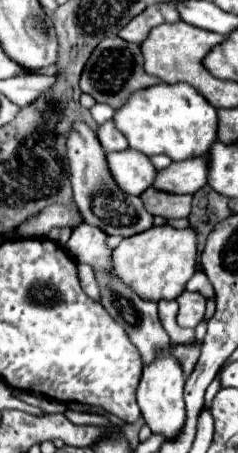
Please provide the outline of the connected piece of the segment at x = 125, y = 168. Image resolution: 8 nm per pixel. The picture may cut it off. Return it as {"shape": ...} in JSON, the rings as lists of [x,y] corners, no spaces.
{"shape":[[[122,150],[106,154],[108,170],[124,194],[142,194],[156,174],[156,168],[150,164],[148,156],[138,150]]]}

